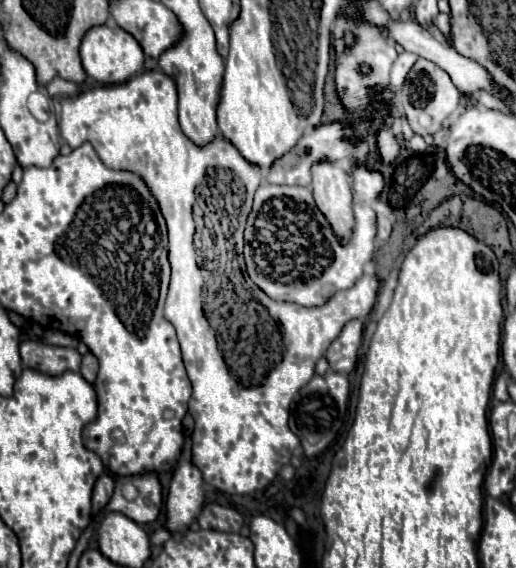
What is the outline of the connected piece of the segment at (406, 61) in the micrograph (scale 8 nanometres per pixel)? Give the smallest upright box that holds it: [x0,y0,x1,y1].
[390,50,418,88]

